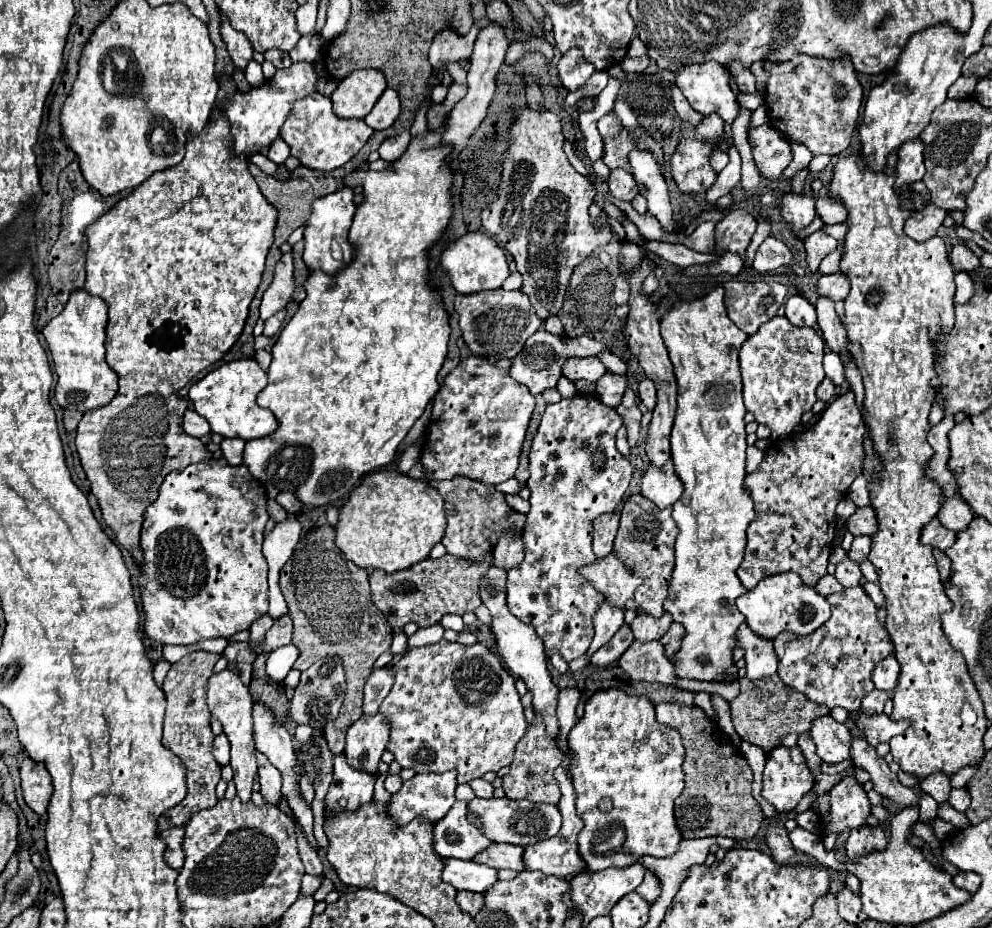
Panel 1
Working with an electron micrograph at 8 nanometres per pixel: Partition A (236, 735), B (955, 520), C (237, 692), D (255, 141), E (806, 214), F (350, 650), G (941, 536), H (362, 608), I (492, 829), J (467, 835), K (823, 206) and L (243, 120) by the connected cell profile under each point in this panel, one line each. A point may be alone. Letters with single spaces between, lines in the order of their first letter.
A C
B
D L
E
F H
G
I
J
K

